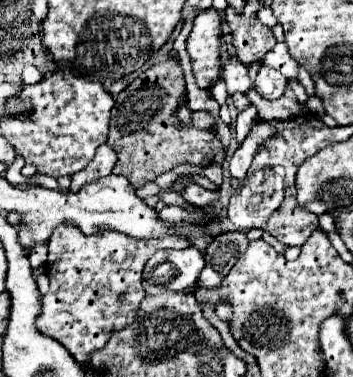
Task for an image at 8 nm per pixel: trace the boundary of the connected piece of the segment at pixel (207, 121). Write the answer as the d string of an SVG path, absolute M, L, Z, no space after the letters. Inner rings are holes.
M193 111L193 113L191 113L191 123L193 123L193 127L197 127L197 129L209 131L209 133L217 133L213 115L211 115L209 111Z

